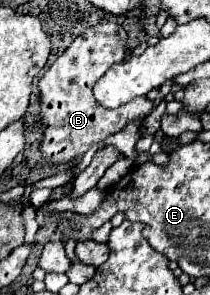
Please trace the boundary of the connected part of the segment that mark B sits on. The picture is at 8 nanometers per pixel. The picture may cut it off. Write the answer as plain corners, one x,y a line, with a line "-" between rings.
102,21
96,27
86,29
74,43
48,67
44,77
40,79
40,97
42,111
40,121
44,129
44,141
40,143
40,151
52,163
68,163
78,161
92,145
104,141
108,135
122,131
130,121
136,121
142,115
152,111
152,101
146,97
134,99
118,109
104,109
96,103
92,95
94,83
118,61
124,59
126,53
126,31
110,21

